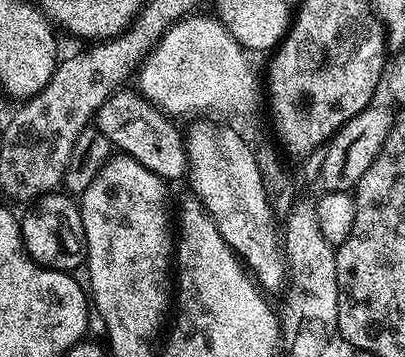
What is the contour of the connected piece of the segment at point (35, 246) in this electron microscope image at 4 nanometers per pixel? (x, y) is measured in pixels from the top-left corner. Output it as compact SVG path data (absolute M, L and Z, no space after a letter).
M50 193L40 196L30 207L33 208L19 219L21 240L25 242L29 258L37 266L50 267L52 271L76 272L87 259L80 206L68 194Z

